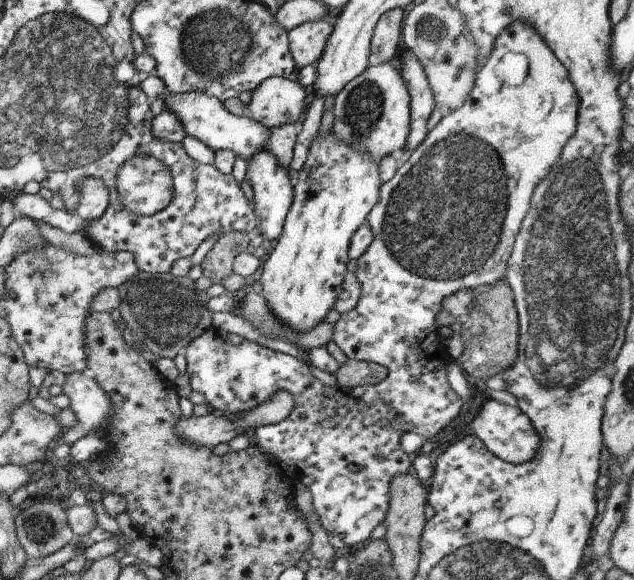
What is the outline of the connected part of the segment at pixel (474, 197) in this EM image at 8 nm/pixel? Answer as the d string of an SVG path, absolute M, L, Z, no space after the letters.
M513 21L505 26L495 38L492 49L475 74L474 85L466 101L458 109L442 116L435 127L427 132L426 137L413 149L409 158L396 168L393 177L379 185L378 201L367 213L365 222L371 229L372 241L367 250L364 250L364 253L356 260L357 269L354 275L361 285L361 294L356 305L350 311L341 313L339 319L333 324L331 341L343 351L347 359L370 360L384 366L387 376L381 382L375 385L353 387L352 389L339 388L338 386L326 387L310 374L308 366L301 359L262 347L235 333L229 333L220 328L217 330L212 326L204 330L203 334L194 338L184 348L183 355L186 360L189 384L192 390L196 390L205 397L205 403L210 404L213 410L227 412L227 414L233 414L240 410L247 412L251 407L266 401L274 392L281 390L291 394L294 407L289 416L274 425L265 425L254 429L251 443L255 444L261 452L274 456L285 468L296 469L296 475L293 479L299 480L312 494L313 510L321 528L339 545L353 549L358 546L357 544L365 542L370 536L372 528L384 520L388 509L390 480L395 475L407 473L407 468L411 466L407 459L407 453L404 453L399 446L399 436L404 432L415 432L426 440L436 432L443 430L459 414L464 399L460 398L449 387L445 378L445 369L451 359L447 356L444 340L437 332L438 327L434 325L434 316L442 310L440 305L442 298L457 292L459 289L478 291L504 276L507 257L510 255L515 235L525 213L529 210L531 193L541 178L556 164L555 160L557 160L563 144L567 142L567 138L575 130L577 102L579 99L575 96L573 84L567 78L567 71L562 64L559 64L540 34L536 33L536 30L532 29L532 26L525 21Z

